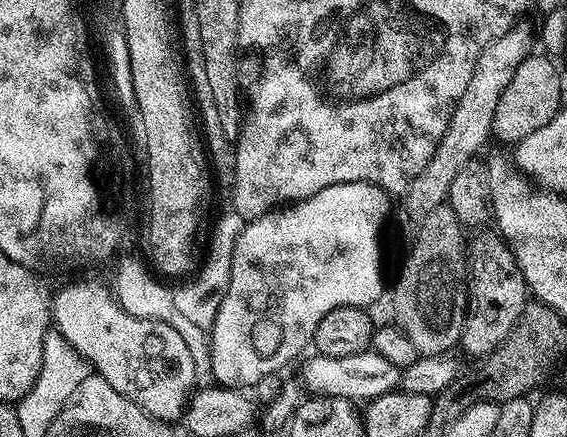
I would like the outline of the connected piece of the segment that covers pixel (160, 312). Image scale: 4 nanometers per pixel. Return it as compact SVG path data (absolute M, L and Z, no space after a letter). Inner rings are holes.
M127 257L120 263L115 277L115 285L113 284L113 291L117 302L125 312L133 315L133 317L159 321L174 327L179 332L179 335L183 337L191 354L196 373L196 382L200 386L208 386L214 380L212 373L211 341L208 332L201 327L194 326L189 319L181 315L181 311L174 306L174 290L157 281L151 275L152 270L149 267L148 269L133 257Z

